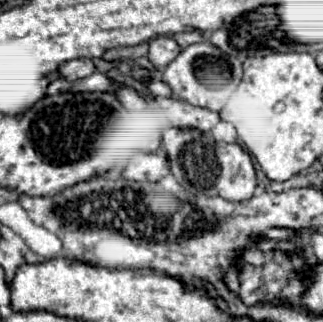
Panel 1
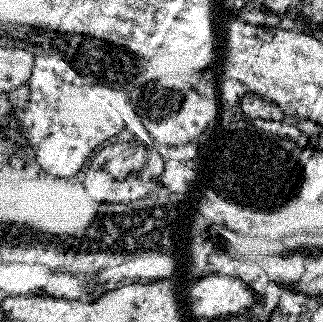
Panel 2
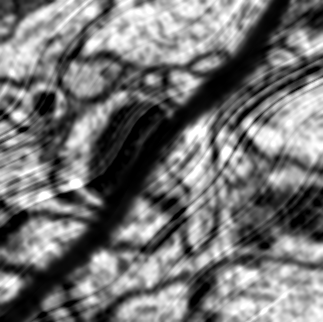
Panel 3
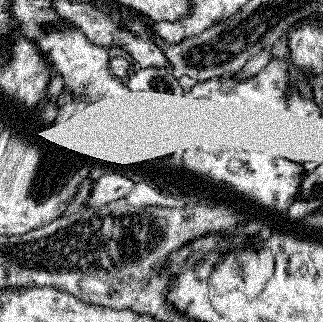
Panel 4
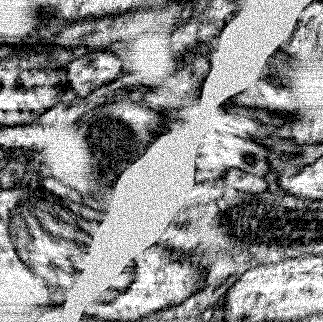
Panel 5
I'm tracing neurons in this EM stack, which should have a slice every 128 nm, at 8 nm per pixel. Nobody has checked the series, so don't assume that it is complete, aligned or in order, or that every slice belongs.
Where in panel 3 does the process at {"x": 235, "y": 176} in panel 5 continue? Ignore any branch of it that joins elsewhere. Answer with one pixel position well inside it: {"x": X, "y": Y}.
{"x": 192, "y": 151}

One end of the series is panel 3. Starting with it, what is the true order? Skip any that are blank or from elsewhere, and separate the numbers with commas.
3, 2, 1, 4, 5

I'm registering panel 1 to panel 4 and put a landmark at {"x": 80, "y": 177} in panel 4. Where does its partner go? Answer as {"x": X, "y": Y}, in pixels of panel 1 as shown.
{"x": 91, "y": 154}

